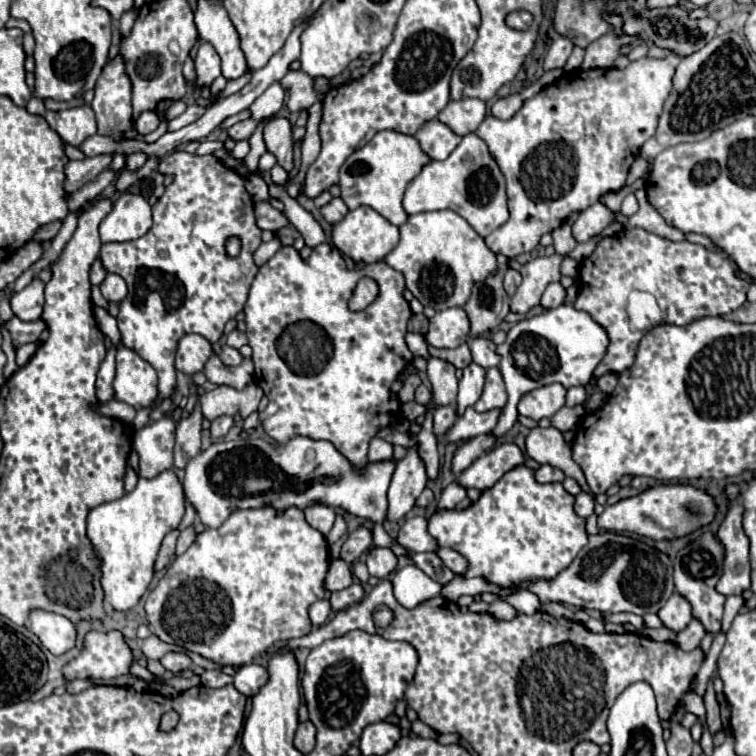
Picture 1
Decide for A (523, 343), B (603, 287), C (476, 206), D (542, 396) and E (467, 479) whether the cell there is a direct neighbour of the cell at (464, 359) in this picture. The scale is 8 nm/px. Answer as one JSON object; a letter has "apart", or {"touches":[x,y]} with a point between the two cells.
{"A":"apart","B":"apart","C":"apart","D":"apart","E":"apart"}

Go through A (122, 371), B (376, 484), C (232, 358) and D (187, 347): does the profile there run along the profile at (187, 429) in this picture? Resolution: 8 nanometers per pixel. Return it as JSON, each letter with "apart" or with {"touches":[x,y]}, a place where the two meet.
{"A":"apart","B":{"touches":[190,459]},"C":"apart","D":"apart"}

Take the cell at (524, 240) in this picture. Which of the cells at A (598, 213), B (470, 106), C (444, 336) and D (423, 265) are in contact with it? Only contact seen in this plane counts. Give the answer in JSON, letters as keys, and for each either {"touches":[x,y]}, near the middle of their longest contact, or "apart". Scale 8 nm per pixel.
{"A":{"touches":[589,206]},"B":{"touches":[480,123]},"C":"apart","D":{"touches":[489,248]}}

